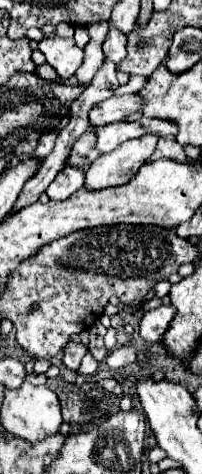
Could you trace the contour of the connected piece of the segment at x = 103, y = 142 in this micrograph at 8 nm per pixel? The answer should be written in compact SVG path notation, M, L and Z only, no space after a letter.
M142 117L140 121L120 121L120 123L108 123L108 125L100 125L100 127L92 127L92 129L94 129L94 135L96 135L98 151L110 153L120 143L134 139L134 137L148 135L148 133L154 133L154 135L160 135L160 137L176 135L178 125L174 121L166 121L166 119Z

